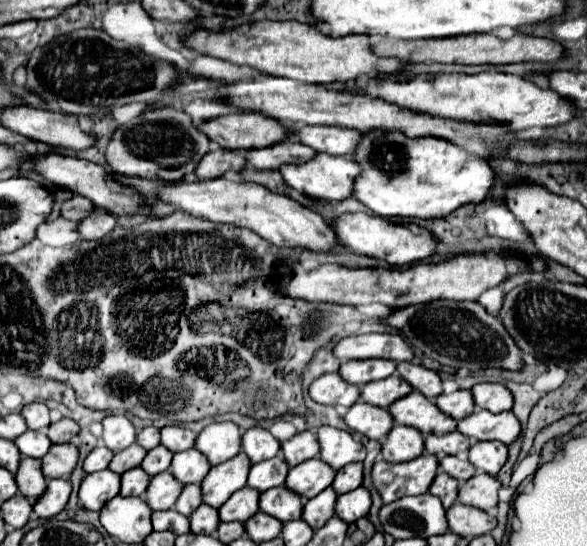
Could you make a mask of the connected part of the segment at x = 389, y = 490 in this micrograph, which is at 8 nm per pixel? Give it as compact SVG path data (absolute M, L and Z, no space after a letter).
M422 454L410 462L400 464L376 460L372 468L372 482L378 488L384 504L390 504L404 496L426 494L436 470L438 458L434 454Z

